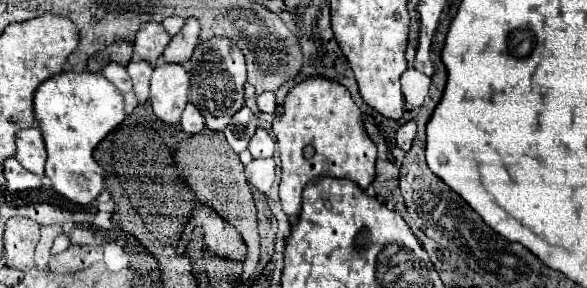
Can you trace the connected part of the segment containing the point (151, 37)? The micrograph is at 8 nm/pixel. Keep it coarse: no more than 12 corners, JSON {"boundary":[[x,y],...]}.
{"boundary":[[147,22],[135,36],[135,54],[155,62],[171,36],[159,22]]}

